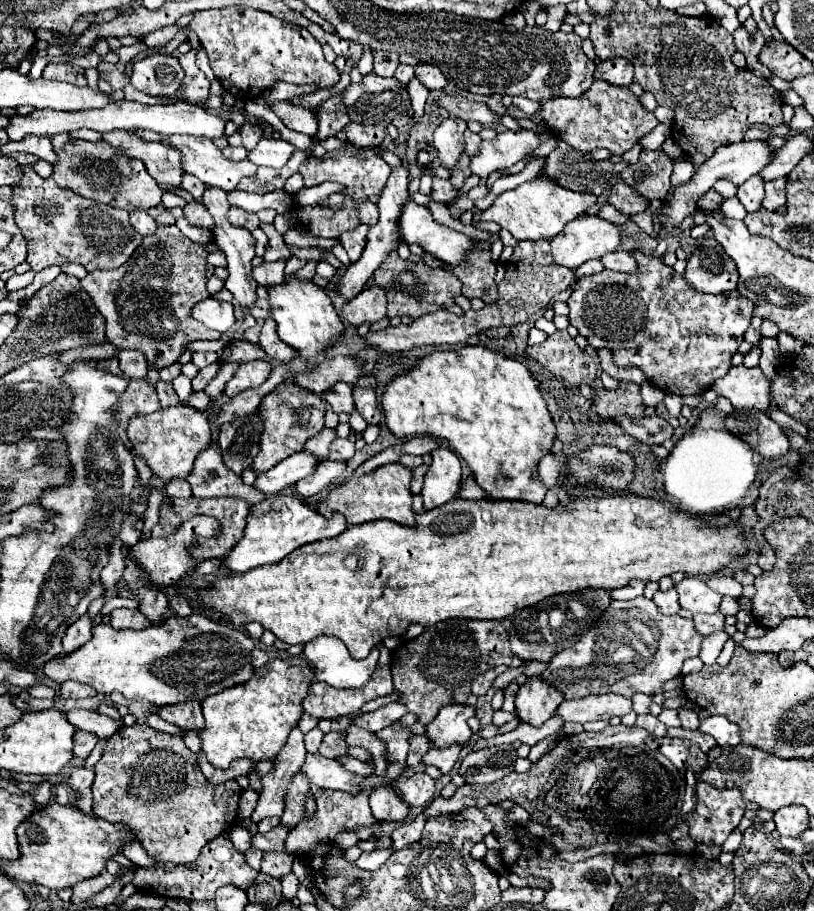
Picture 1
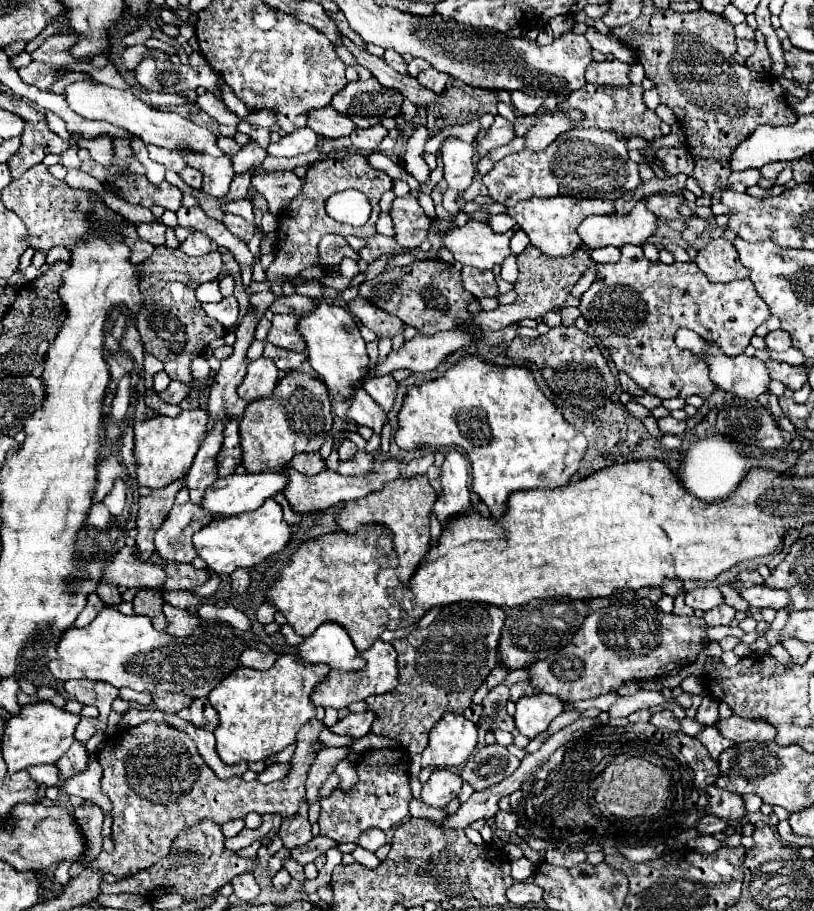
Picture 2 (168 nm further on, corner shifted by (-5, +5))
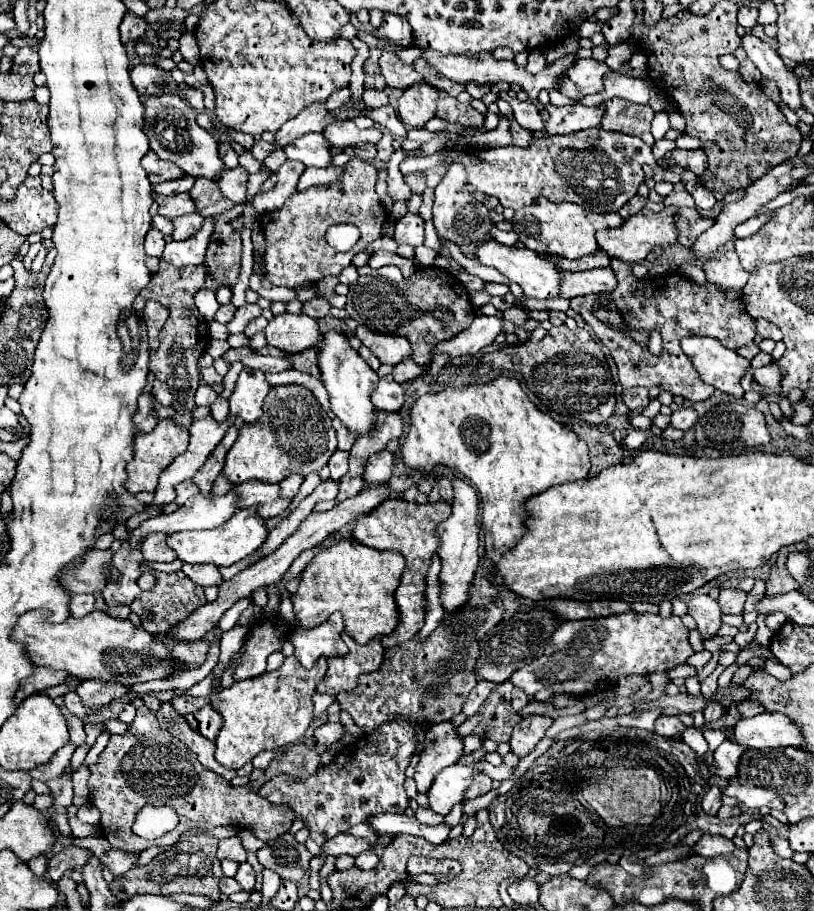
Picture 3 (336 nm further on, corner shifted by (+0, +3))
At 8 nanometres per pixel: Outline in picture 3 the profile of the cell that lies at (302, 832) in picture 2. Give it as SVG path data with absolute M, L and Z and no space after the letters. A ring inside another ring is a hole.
M285 833L283 837L279 837L277 845L265 845L257 853L257 857L263 867L275 871L281 879L297 883L301 877L307 875L313 855L307 851L305 845L297 843L293 835Z

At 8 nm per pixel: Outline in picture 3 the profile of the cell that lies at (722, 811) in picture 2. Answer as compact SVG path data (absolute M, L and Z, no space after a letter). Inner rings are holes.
M711 787L703 797L703 811L707 815L717 815L719 807L721 807L721 789L719 787Z

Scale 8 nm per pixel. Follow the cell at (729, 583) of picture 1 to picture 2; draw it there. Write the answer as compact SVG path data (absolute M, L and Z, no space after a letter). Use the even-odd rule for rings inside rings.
M754 585L754 587L740 587L736 589L752 607L770 607L770 609L782 609L788 605L788 595L784 591L768 589L764 585Z

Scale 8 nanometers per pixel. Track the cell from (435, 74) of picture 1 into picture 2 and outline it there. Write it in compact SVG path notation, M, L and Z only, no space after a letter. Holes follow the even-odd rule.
M430 67L430 69L426 69L426 71L422 71L422 73L418 75L418 81L420 81L424 87L432 89L434 93L444 91L444 89L446 89L446 83L448 83L448 79L450 79L450 75L442 73L442 71L434 69L434 67Z

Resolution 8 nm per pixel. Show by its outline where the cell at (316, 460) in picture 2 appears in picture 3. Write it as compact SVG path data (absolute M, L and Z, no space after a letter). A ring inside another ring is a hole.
M289 475L287 479L283 479L283 483L279 483L279 487L281 487L279 495L283 499L293 499L297 495L301 483L303 483L303 477L301 475Z

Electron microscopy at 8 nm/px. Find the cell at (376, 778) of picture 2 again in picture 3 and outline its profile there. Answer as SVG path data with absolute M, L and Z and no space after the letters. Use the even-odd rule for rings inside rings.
M389 721L379 725L371 735L363 735L335 755L327 765L305 779L291 779L289 775L277 775L263 783L259 795L277 805L289 805L297 819L303 819L311 831L311 839L317 845L333 839L339 833L347 833L349 827L363 823L371 815L379 813L403 813L409 807L409 797L403 789L405 769L415 751L415 733L407 721Z

